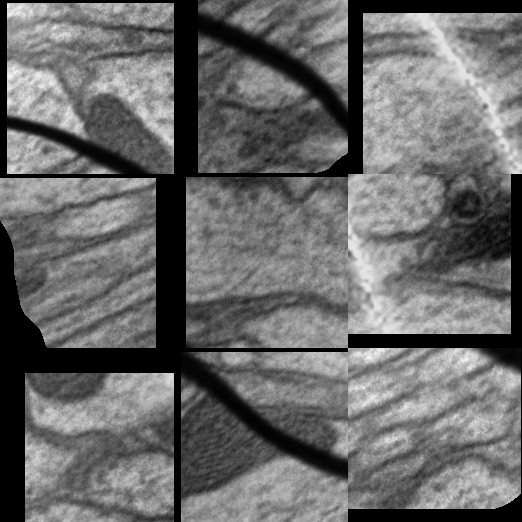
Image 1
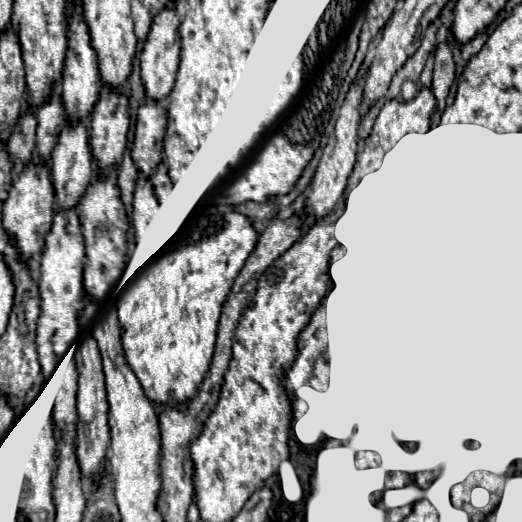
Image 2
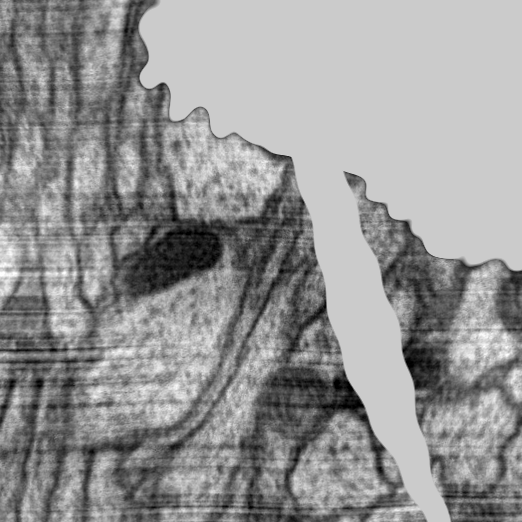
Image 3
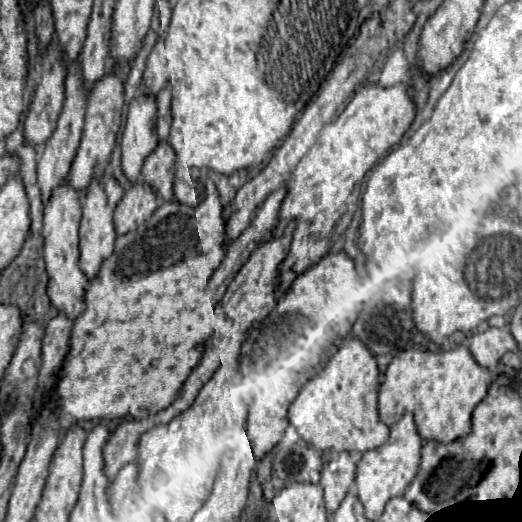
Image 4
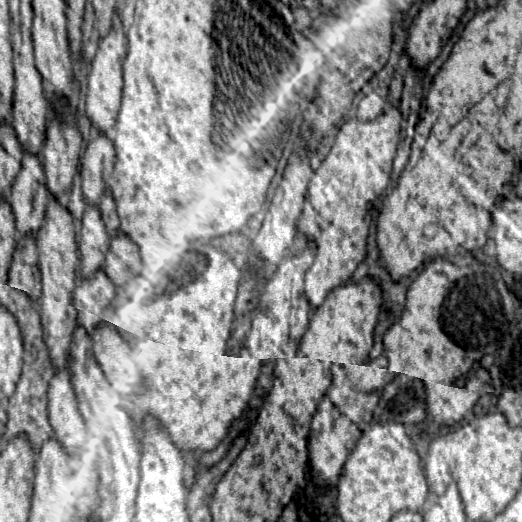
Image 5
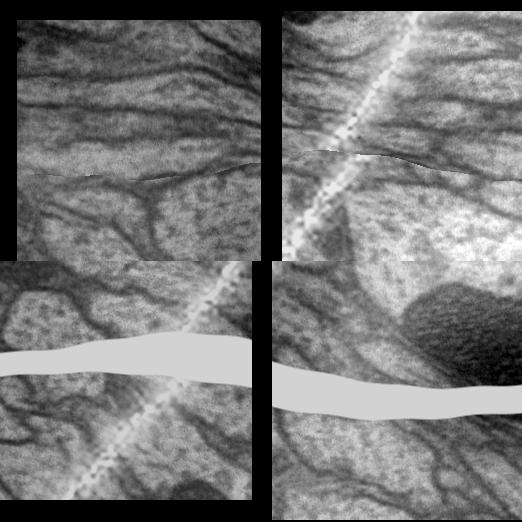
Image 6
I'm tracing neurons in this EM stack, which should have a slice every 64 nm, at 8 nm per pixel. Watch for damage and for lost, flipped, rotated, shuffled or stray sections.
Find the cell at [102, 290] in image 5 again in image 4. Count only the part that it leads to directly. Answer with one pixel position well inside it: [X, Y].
[138, 206]

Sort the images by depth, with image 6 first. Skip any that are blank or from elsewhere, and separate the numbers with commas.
6, 2, 5, 1, 3, 4

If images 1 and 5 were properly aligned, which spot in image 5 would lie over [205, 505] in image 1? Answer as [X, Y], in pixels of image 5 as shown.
[200, 14]

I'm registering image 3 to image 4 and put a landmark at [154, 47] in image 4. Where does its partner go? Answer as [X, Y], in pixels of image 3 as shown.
[132, 70]

